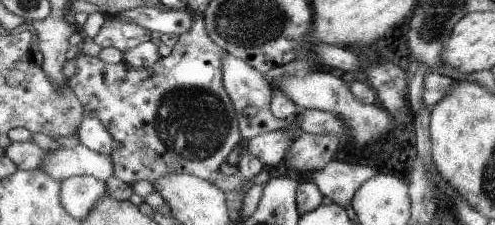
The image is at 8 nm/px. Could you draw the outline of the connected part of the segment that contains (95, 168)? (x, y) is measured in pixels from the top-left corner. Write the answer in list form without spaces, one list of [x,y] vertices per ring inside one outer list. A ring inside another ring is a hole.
[[[79,143],[71,148],[61,146],[46,151],[39,169],[59,182],[75,175],[91,175],[107,182],[114,174],[114,163],[111,156],[95,152]]]

